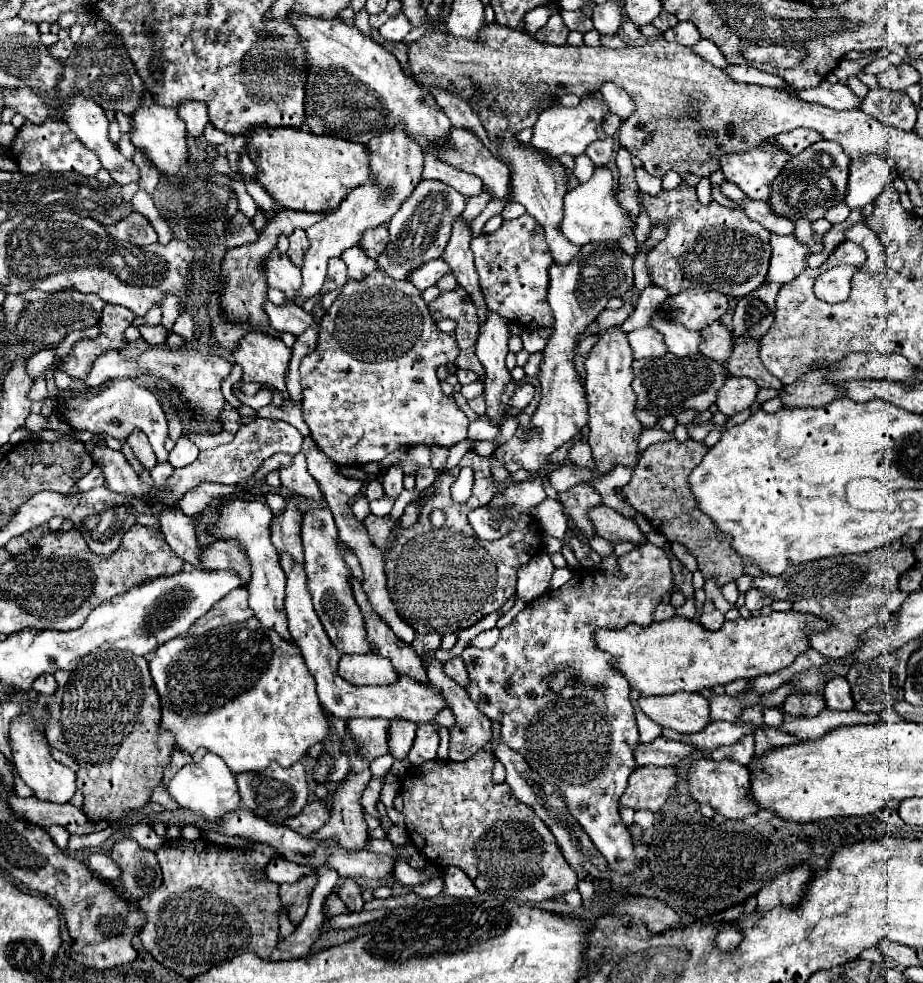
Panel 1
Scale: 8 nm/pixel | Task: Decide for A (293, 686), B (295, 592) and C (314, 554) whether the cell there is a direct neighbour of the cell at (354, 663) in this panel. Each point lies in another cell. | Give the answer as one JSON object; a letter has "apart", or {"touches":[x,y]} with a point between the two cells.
{"A":"apart","B":{"touches":[359,685]},"C":{"touches":[356,653]}}

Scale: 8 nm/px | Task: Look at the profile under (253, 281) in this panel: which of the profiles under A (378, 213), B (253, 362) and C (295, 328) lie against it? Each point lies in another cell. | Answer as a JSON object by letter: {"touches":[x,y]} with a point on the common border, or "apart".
{"A":{"touches":[316,222]},"B":{"touches":[260,330]},"C":{"touches":[265,312]}}

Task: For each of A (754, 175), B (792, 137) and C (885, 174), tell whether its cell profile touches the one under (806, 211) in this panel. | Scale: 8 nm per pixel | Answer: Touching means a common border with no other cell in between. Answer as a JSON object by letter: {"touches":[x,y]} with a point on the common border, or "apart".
{"A":{"touches":[776,177]},"B":{"touches":[807,147]},"C":{"touches":[847,181]}}

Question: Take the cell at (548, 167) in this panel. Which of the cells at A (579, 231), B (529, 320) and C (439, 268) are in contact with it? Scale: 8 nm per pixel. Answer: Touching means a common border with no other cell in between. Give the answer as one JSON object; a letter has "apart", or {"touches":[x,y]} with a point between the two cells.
{"A":{"touches":[561,221]},"B":{"touches":[543,234]},"C":"apart"}

